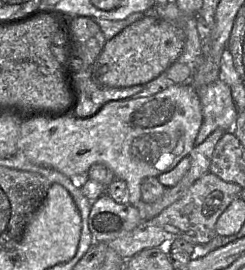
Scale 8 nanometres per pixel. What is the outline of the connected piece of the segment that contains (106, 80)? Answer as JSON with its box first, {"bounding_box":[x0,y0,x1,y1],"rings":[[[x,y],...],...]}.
{"bounding_box":[93,16,184,88],"rings":[[[145,16],[106,42],[93,66],[93,79],[109,88],[146,84],[162,74],[180,56],[184,43],[184,33],[178,26],[158,17]]]}

